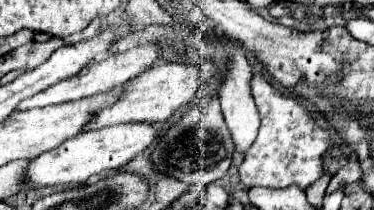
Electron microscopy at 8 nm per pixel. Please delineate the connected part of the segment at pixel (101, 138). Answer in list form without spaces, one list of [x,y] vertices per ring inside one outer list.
[[[127,122],[99,130],[81,132],[75,138],[63,142],[63,146],[41,154],[27,168],[27,186],[57,186],[57,184],[83,184],[91,176],[99,176],[107,170],[117,170],[149,148],[159,136],[159,128],[153,122]]]

